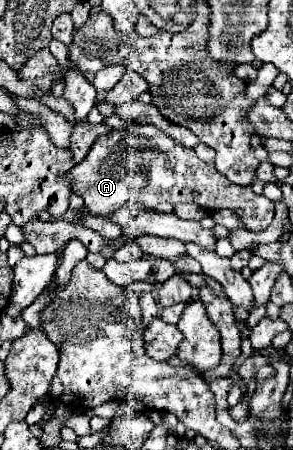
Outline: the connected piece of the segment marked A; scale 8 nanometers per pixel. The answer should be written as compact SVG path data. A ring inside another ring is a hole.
M133 123L127 131L111 129L111 133L91 149L91 155L83 163L77 163L69 179L73 183L73 193L77 193L91 215L109 217L121 209L127 201L141 203L145 207L155 207L159 203L197 203L209 211L233 209L249 231L263 231L271 225L275 205L267 197L259 197L251 187L233 185L223 177L213 163L201 161L193 149L179 147L179 143L167 139L155 127L143 127Z

